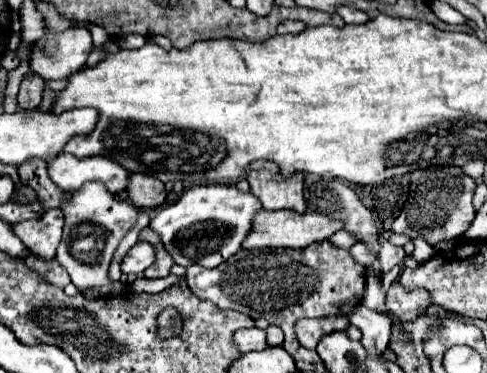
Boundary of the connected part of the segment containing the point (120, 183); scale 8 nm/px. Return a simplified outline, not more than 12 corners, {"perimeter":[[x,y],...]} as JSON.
{"perimeter":[[61,152],[47,164],[49,178],[65,192],[103,182],[111,194],[127,186],[123,166]]}

